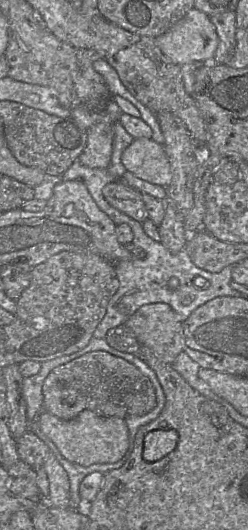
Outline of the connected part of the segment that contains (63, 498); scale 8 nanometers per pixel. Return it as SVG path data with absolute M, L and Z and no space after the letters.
M51 451L46 454L42 468L49 483L49 495L46 503L52 507L69 508L68 476Z

